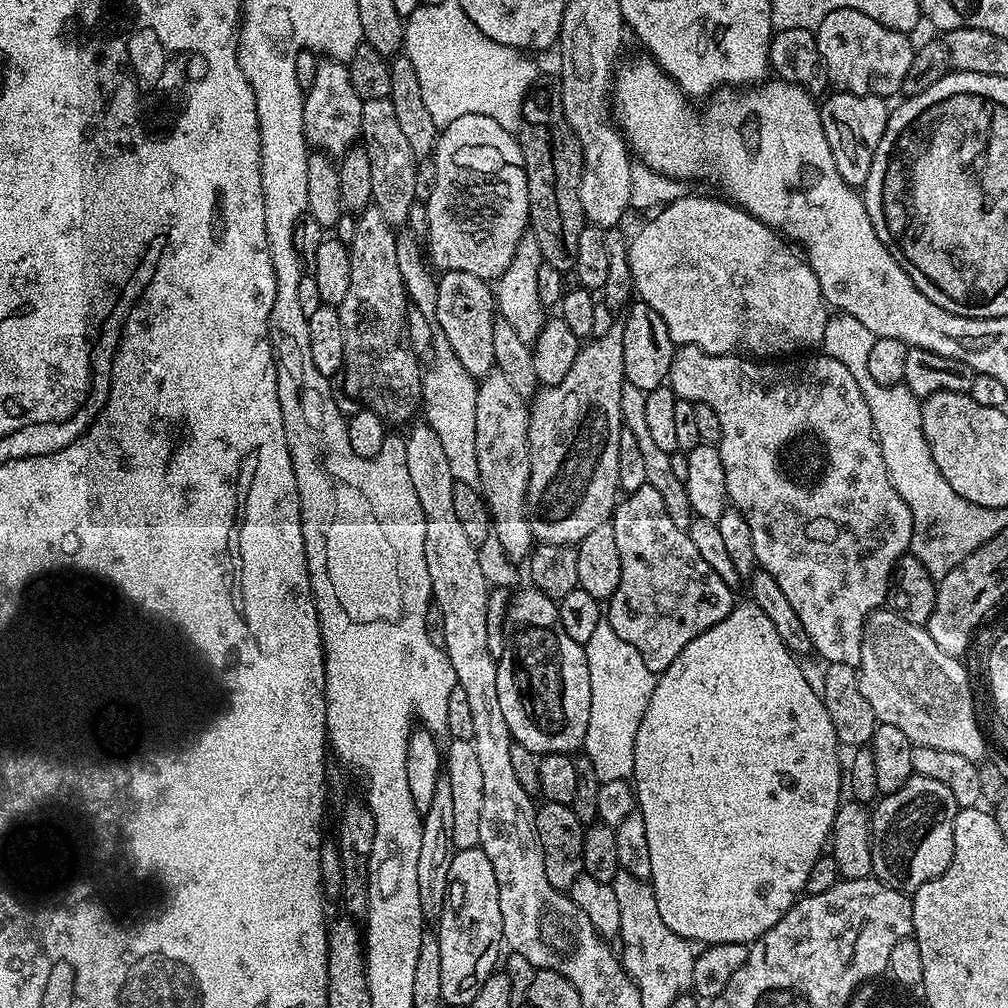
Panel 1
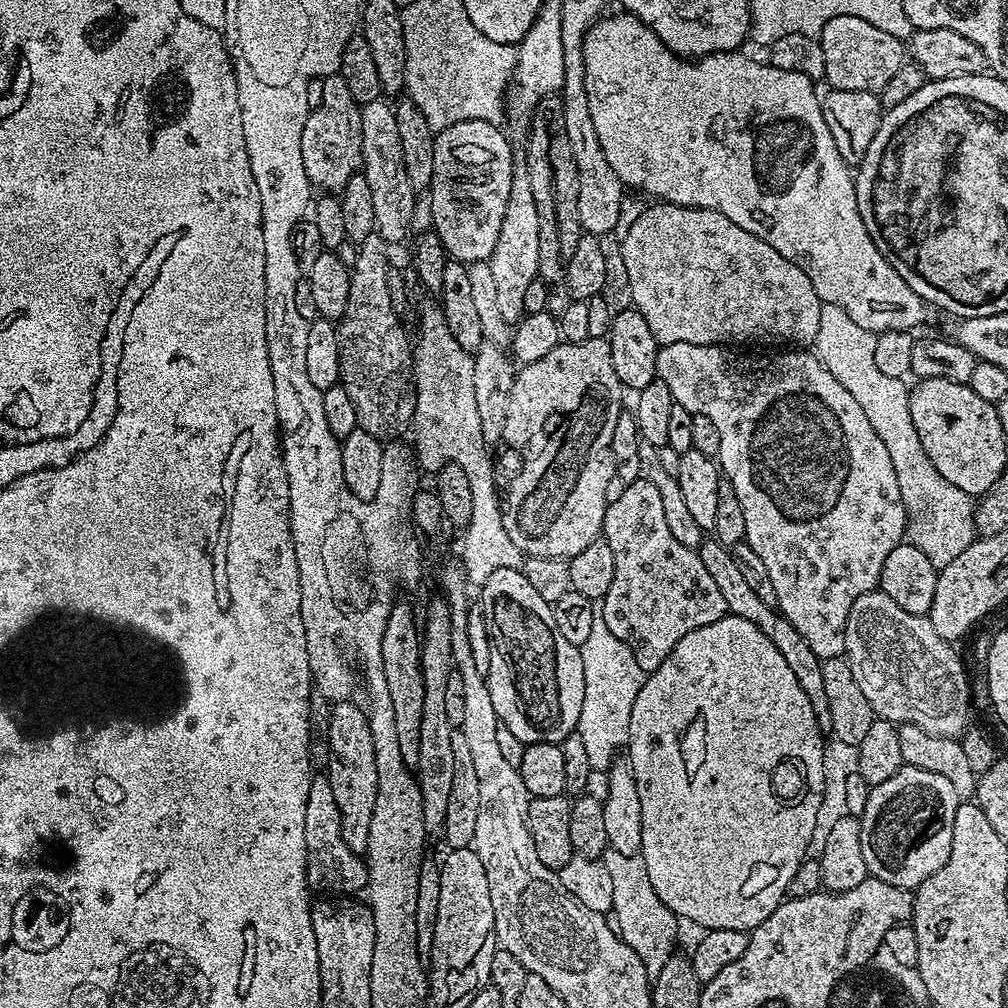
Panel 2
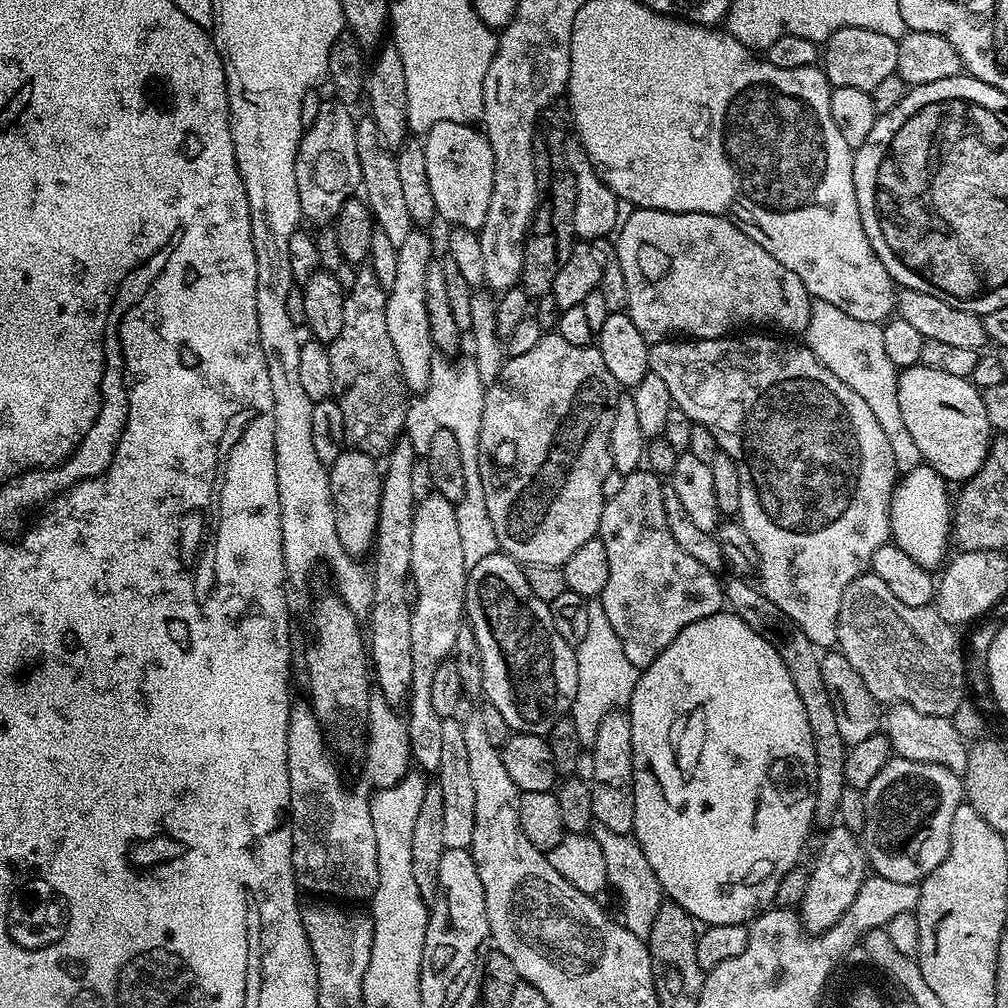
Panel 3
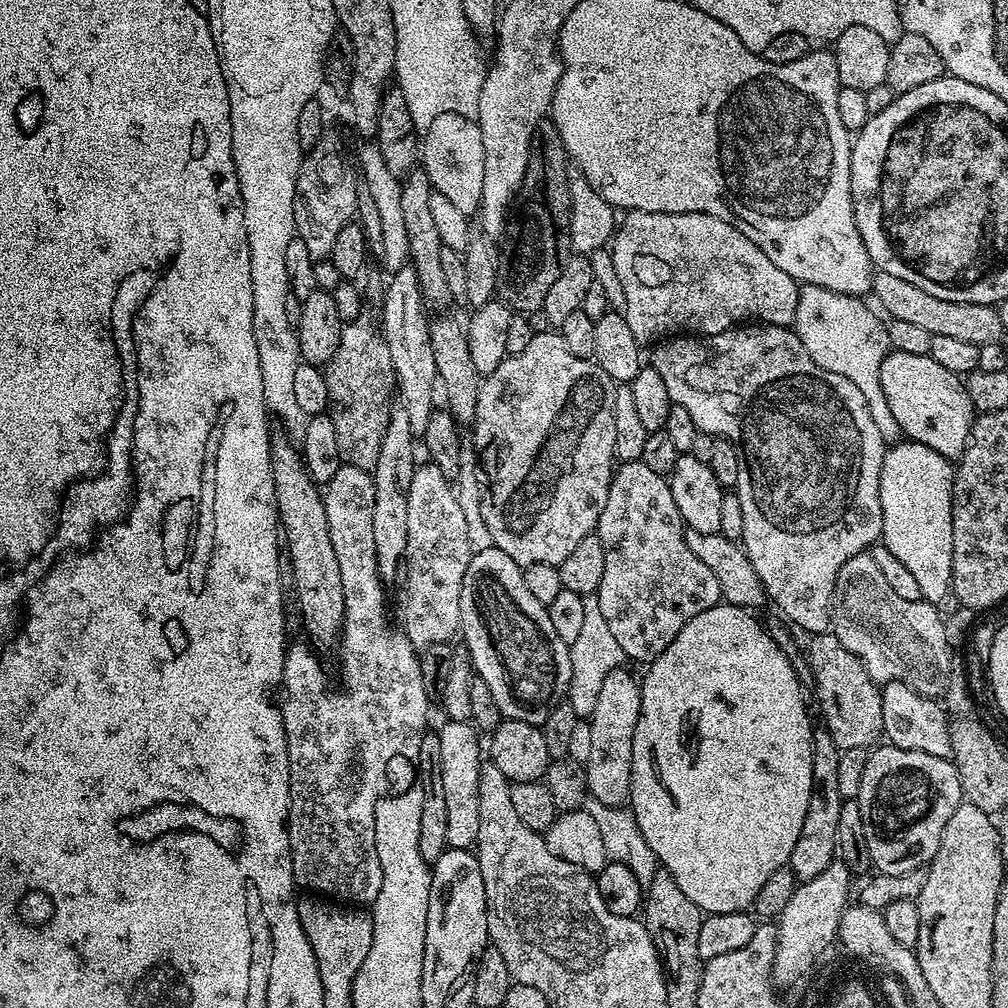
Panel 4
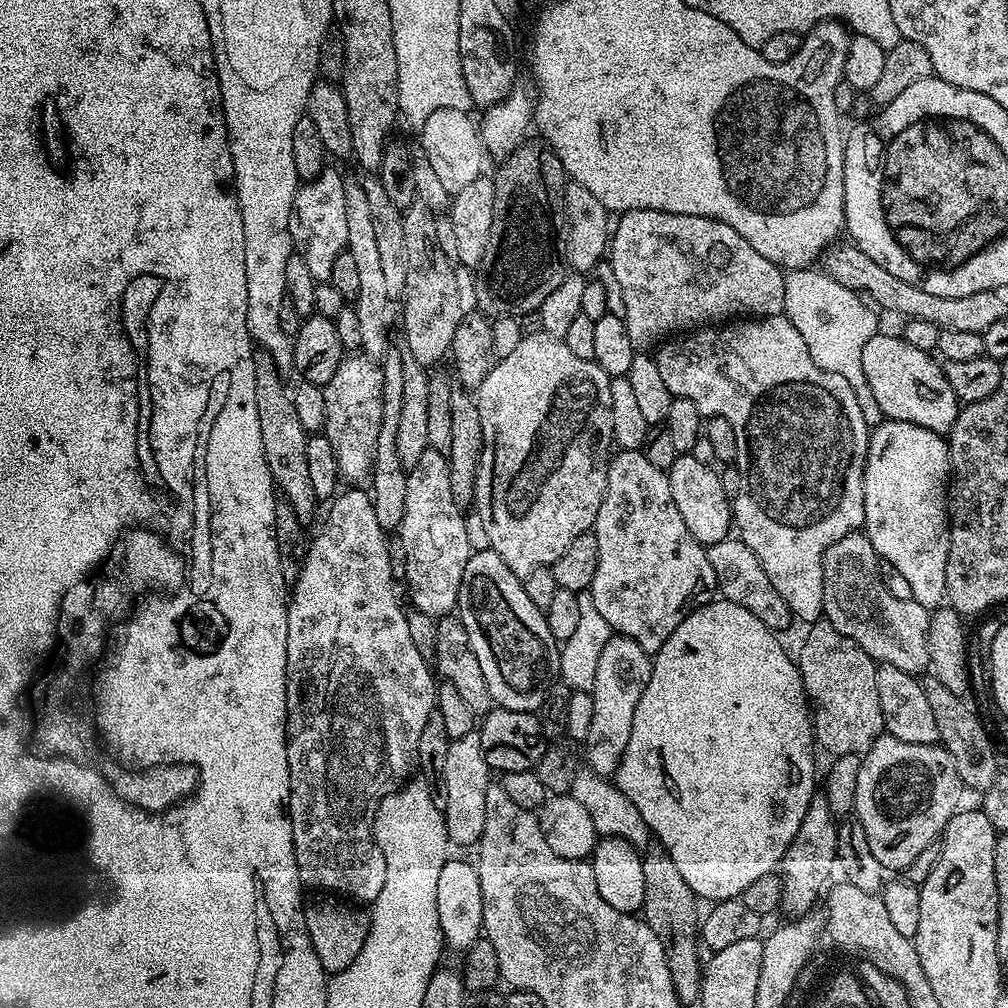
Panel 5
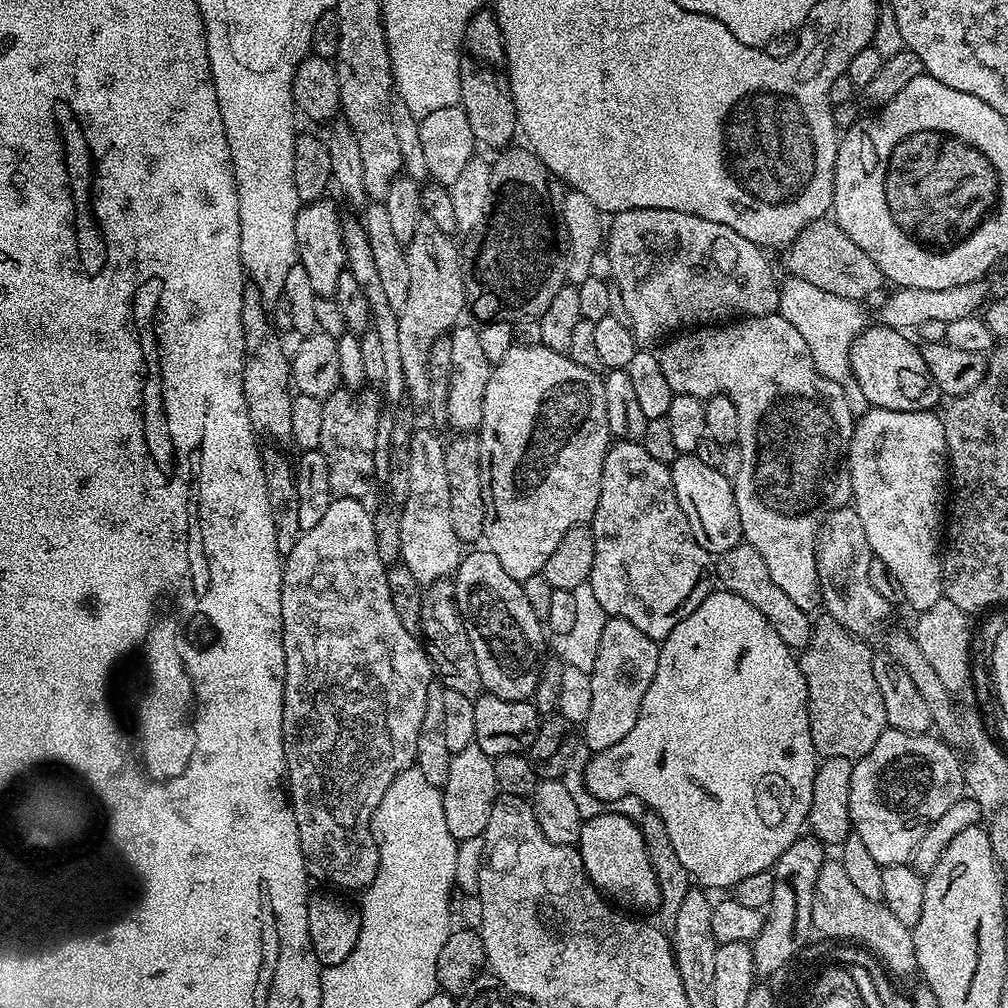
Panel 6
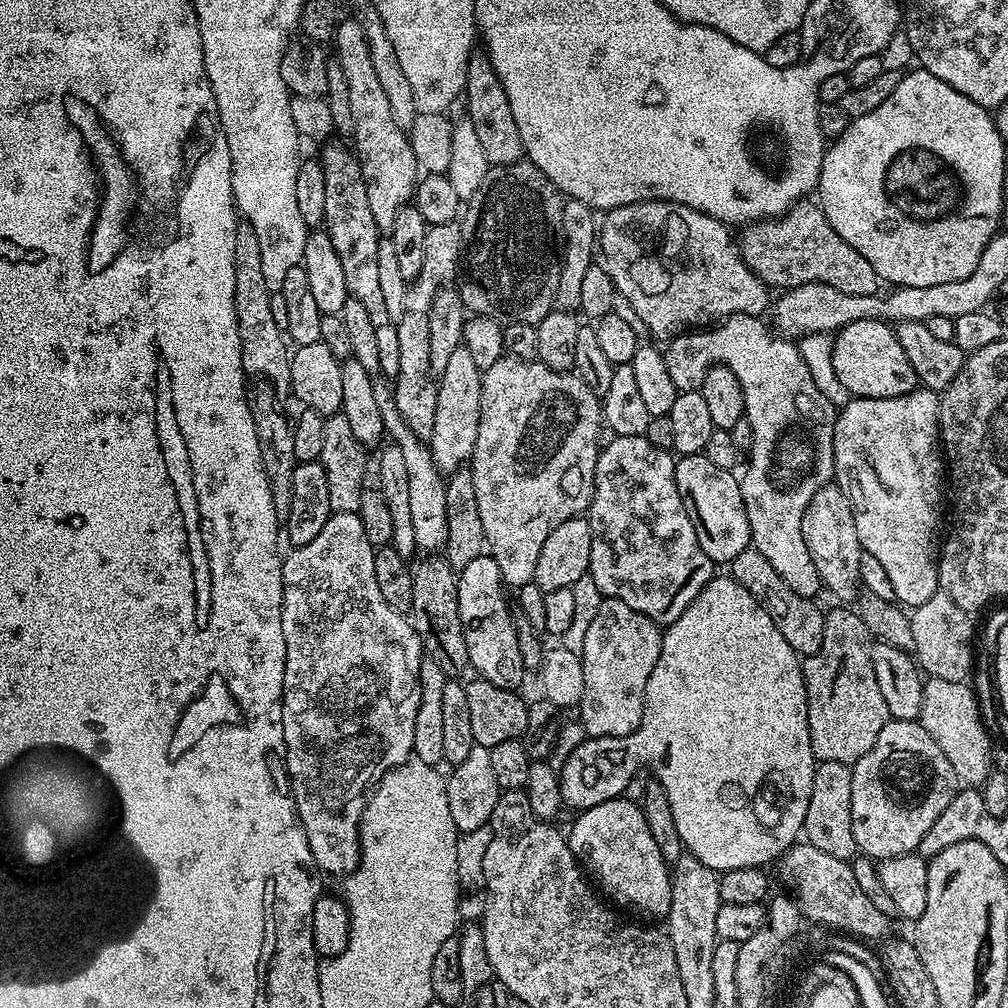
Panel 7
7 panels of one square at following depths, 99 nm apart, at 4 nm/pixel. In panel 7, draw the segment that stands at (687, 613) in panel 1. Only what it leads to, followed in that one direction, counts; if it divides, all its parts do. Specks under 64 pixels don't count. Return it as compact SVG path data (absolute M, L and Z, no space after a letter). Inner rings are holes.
M644 435L612 436L609 444L600 449L594 474L594 494L586 513L590 526L590 566L588 575L594 578L601 597L621 600L646 614L656 624L673 624L698 598L698 594L714 578L712 559L698 546L698 534L694 534L694 522L686 514L686 506L678 494L676 481L677 457L669 449L654 446Z

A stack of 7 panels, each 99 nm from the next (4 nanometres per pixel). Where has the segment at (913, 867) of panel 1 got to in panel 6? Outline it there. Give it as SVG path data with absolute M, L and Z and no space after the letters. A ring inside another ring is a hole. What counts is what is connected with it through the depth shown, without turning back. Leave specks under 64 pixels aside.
M885 728L874 742L870 754L855 761L850 774L850 818L854 835L862 838L866 850L874 862L885 864L907 864L912 859L918 842L954 802L958 802L966 792L964 769L961 757L956 757L951 747L932 734L910 734L897 728Z

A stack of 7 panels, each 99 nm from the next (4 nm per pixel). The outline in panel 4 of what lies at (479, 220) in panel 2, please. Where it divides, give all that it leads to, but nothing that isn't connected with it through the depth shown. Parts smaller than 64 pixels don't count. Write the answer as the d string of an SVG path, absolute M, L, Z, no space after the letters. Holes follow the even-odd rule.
M438 114L430 128L422 133L422 170L430 178L433 189L454 205L454 210L472 214L477 211L482 194L482 171L478 170L478 124L459 114Z

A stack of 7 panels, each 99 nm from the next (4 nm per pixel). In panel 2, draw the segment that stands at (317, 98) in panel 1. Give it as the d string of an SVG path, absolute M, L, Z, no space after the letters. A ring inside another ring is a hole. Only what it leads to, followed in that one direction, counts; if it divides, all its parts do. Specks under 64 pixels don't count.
M338 74L325 76L322 79L322 102L318 102L315 108L311 109L306 118L306 126L302 126L302 166L305 176L313 189L324 194L339 193L341 188L350 182L352 176L361 171L362 165L362 118L360 117L361 105L357 104L346 82Z

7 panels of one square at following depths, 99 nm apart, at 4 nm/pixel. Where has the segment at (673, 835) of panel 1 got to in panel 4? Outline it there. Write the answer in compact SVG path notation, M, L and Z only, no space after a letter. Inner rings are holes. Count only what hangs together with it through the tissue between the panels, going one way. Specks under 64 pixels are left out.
M727 602L715 604L710 610L702 610L698 618L690 618L682 630L678 630L678 638L658 654L658 658L647 665L645 676L640 685L640 713L638 726L634 730L634 750L632 751L632 795L630 811L638 822L638 830L642 830L642 838L654 850L659 867L669 872L678 882L682 894L694 902L705 914L717 912L743 912L751 909L758 898L758 890L774 870L787 865L790 854L794 850L794 842L798 842L798 834L802 834L802 822L806 822L806 810L810 806L812 793L812 733L814 725L808 717L808 708L804 705L802 681L796 676L793 661L788 661L789 653L778 646L771 631L763 628L755 620L753 613L746 608L739 608Z

